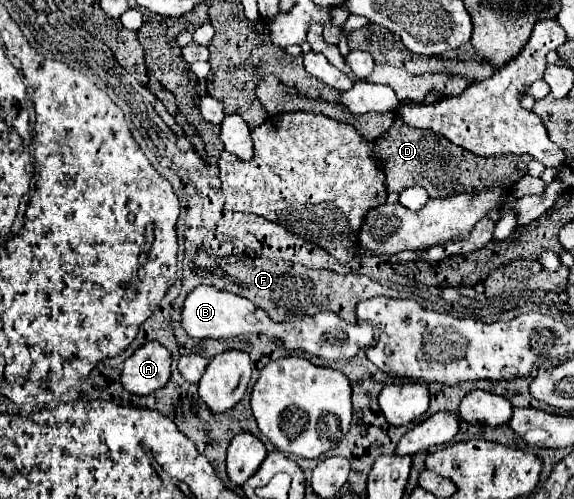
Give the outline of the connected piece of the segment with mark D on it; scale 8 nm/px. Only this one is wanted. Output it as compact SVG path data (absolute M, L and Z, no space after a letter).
M394 112L394 124L374 142L374 158L380 162L384 172L384 184L388 192L400 194L410 186L422 186L430 194L430 198L448 198L458 192L478 192L488 186L502 186L512 192L514 184L526 174L528 156L494 156L484 158L462 150L456 144L450 144L444 136L436 132L426 132L418 128L410 128L402 122L398 112Z

